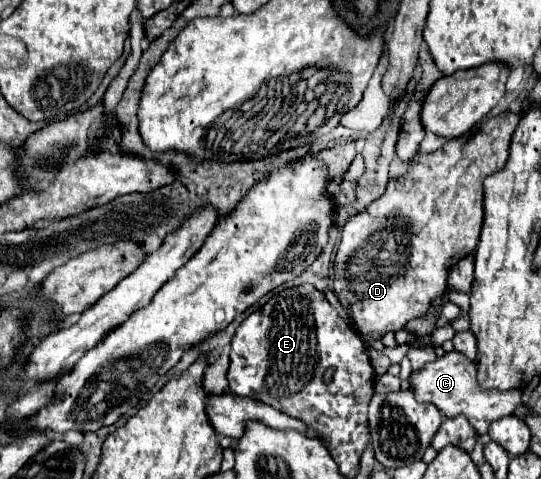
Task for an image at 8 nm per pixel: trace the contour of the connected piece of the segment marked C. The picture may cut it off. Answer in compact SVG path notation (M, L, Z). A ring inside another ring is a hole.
M448 352L434 362L422 366L410 376L410 390L414 390L414 396L418 402L430 402L434 404L446 418L456 418L458 414L466 416L470 420L470 426L478 434L486 434L488 426L502 418L510 416L520 404L522 404L522 390L480 390L476 380L476 362L468 360L460 352Z

